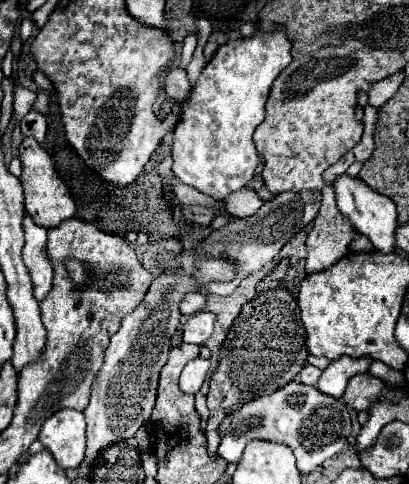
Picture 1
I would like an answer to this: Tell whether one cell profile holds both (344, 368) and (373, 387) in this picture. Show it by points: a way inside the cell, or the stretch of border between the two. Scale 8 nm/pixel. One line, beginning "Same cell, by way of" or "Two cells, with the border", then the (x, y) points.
Two cells, with the border (342, 398), (345, 389), (347, 388), (347, 383), (349, 382), (349, 379), (353, 377), (353, 375), (368, 373)

